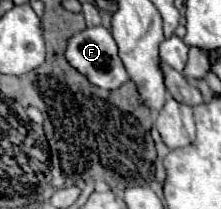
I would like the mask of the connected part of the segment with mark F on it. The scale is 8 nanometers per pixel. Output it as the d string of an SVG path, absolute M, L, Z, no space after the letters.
M93 26L93 28L87 28L79 34L75 34L71 40L69 40L69 46L67 46L67 62L77 68L81 74L85 74L89 78L89 82L93 82L95 86L99 88L105 88L105 90L117 90L119 86L123 86L127 80L129 80L129 74L117 54L117 44L115 44L115 38L111 36L111 32L103 26Z

